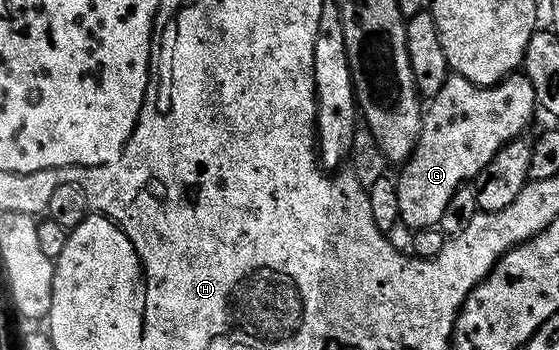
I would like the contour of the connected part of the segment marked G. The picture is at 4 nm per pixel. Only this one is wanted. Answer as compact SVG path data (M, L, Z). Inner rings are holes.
M451 75L447 83L443 83L443 91L435 95L428 102L423 113L421 123L421 138L415 147L413 156L404 162L401 178L396 178L400 220L410 231L431 229L440 226L443 211L447 211L447 203L455 195L455 191L466 188L470 183L476 182L479 174L485 170L487 163L518 139L526 136L533 116L539 113L535 87L531 79L525 75L506 77L498 85L476 85L465 77Z

